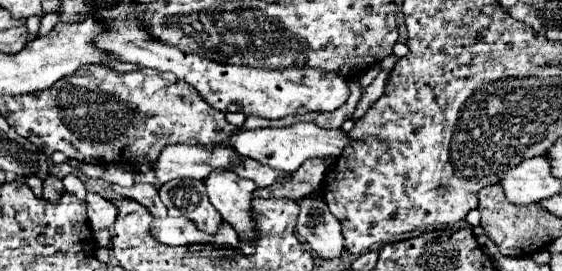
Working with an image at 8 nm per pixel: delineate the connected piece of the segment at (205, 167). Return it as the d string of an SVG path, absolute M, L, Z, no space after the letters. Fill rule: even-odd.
M172 145L166 147L154 167L160 183L168 183L178 177L190 177L202 181L212 169L234 169L242 157L232 147L204 149L202 145Z

